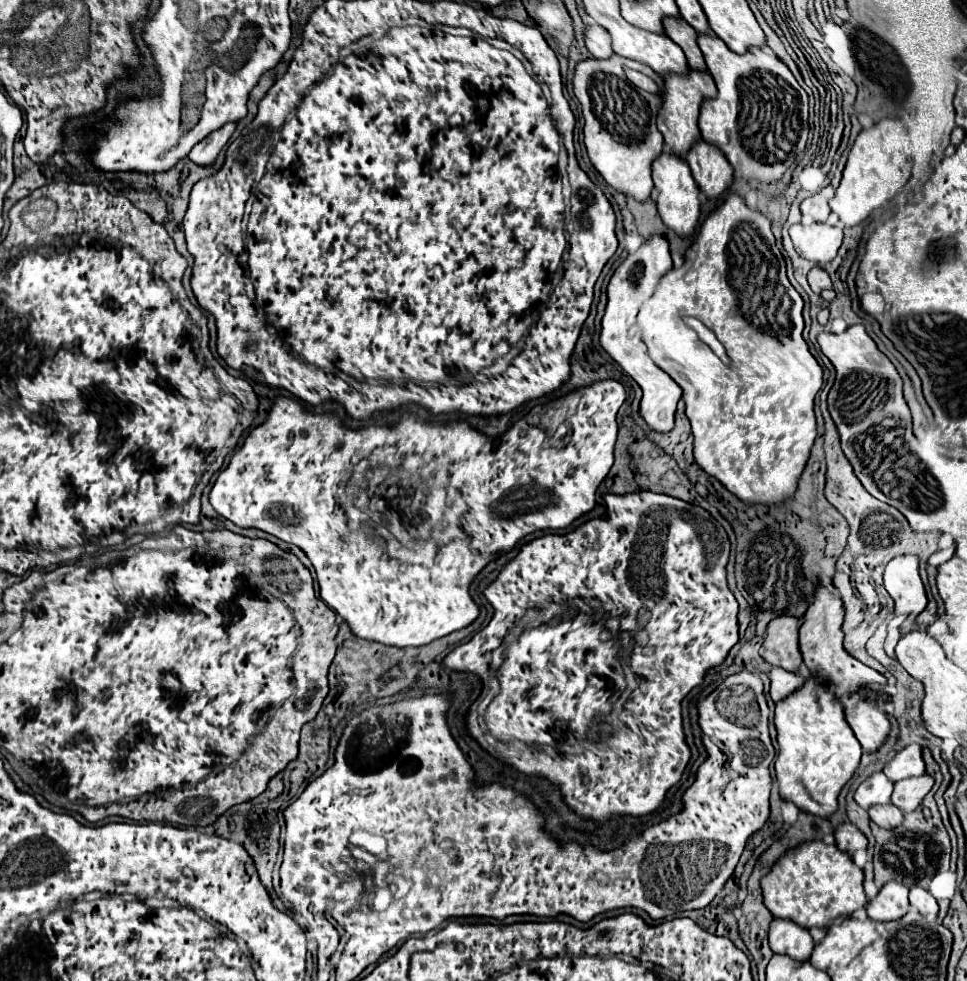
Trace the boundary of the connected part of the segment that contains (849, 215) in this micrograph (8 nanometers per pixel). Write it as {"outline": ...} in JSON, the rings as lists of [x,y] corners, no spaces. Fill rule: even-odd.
{"outline":[[[885,117],[869,129],[863,129],[847,157],[843,177],[835,189],[835,197],[829,201],[831,211],[837,213],[843,225],[851,227],[861,223],[873,209],[887,203],[899,193],[911,175],[911,157],[909,157],[909,139],[907,129],[897,117]]]}

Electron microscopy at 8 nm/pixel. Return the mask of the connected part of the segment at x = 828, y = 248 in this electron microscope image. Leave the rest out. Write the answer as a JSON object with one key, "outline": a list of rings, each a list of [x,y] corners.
{"outline":[[[797,223],[789,227],[789,235],[793,239],[795,251],[803,259],[809,259],[817,265],[835,259],[843,241],[843,229],[831,227],[827,223]]]}

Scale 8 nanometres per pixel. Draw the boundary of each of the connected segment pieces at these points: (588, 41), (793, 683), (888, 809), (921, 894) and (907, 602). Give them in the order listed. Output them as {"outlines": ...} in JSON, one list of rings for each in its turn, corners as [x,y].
{"outlines":[[[[599,25],[585,27],[585,47],[595,59],[607,59],[613,55],[611,49],[611,35]]],[[[773,667],[769,671],[769,679],[771,679],[771,691],[769,691],[769,695],[771,695],[773,701],[779,701],[779,699],[791,695],[803,683],[803,677],[799,673],[783,671],[779,667]]],[[[893,803],[871,807],[869,817],[873,823],[877,823],[879,827],[885,827],[885,829],[893,829],[903,823],[903,811],[899,811]]],[[[911,887],[909,901],[911,901],[911,907],[915,911],[919,911],[921,915],[925,915],[925,917],[937,917],[939,905],[937,905],[935,897],[927,889],[923,889],[923,887]]],[[[899,555],[885,569],[885,589],[895,599],[895,615],[919,615],[927,607],[927,593],[919,577],[919,559]]]]}

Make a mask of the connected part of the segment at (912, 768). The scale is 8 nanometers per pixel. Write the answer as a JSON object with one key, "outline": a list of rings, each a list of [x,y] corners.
{"outline":[[[917,743],[907,745],[905,749],[901,749],[891,761],[885,763],[883,773],[895,783],[907,777],[917,777],[925,773],[925,763],[921,759],[921,747]]]}

